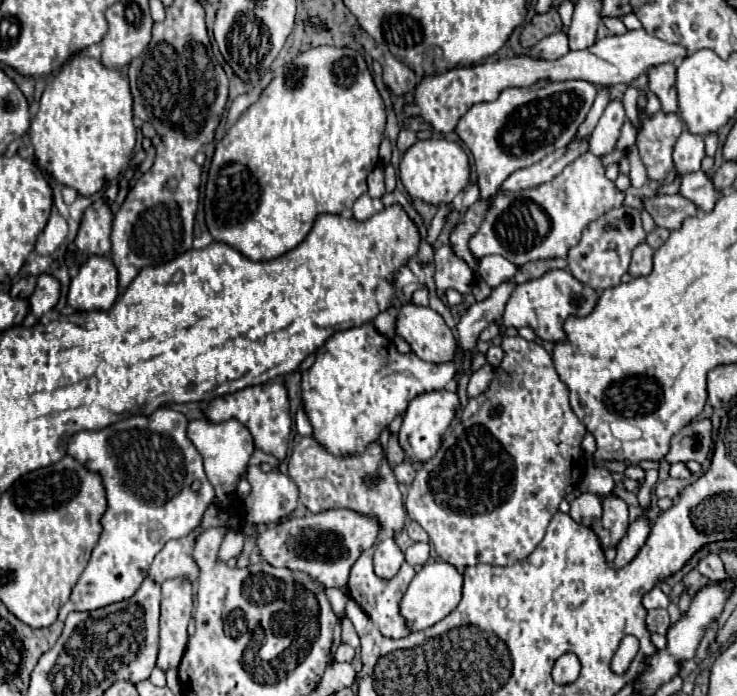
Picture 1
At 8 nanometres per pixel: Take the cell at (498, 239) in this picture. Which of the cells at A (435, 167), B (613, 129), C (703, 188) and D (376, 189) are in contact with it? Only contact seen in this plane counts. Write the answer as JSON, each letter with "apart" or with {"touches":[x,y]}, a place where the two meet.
{"A":"apart","B":{"touches":[593,153]},"C":"apart","D":"apart"}

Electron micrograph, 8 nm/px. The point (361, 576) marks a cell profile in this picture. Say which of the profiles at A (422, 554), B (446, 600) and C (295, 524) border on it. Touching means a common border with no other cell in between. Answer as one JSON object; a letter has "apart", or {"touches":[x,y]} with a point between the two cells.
{"A":{"touches":[411,564]},"B":{"touches":[402,598]},"C":{"touches":[354,562]}}

